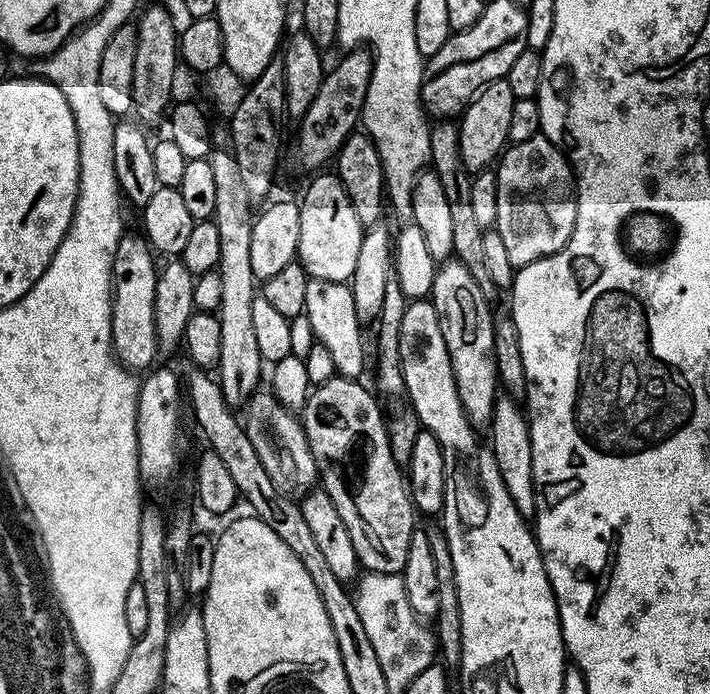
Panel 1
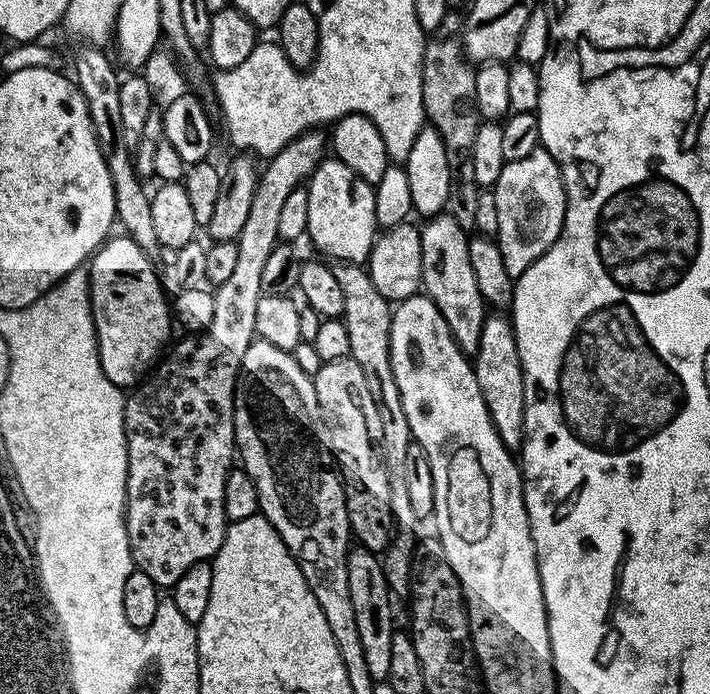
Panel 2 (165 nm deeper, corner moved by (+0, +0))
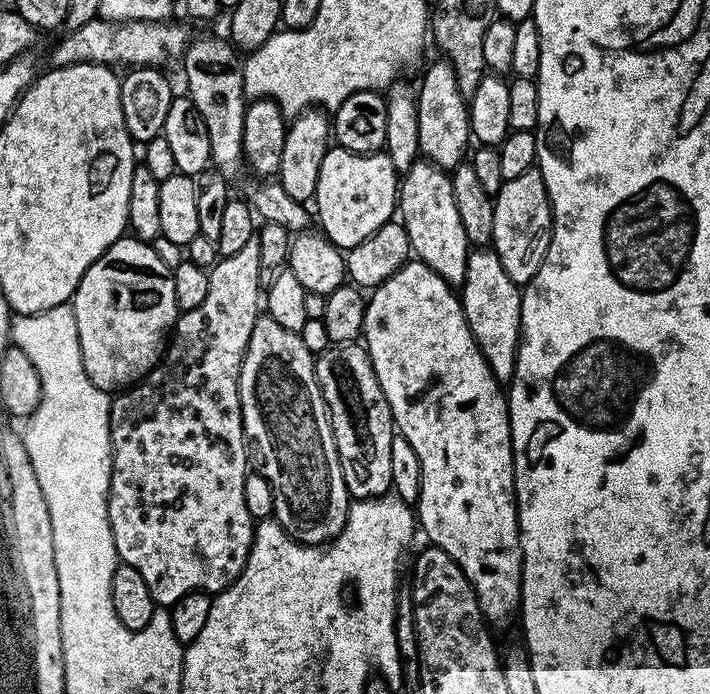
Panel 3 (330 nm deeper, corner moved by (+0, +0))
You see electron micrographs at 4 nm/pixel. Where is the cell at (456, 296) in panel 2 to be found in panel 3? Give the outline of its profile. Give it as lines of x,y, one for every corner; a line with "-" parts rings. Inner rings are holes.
417,159
416,163
410,166
410,170
403,173
399,181
398,216
412,243
415,259
430,266
430,270
434,270
434,274
438,274
446,283
453,286
463,285
470,245
466,238
466,230
462,230
462,218
458,218
458,206
454,206
454,186
451,175
437,164
431,164
429,160

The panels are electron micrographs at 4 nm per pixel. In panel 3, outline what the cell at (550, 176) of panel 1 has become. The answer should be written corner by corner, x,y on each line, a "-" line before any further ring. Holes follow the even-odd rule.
534,166
526,170
526,174
518,174
518,178
505,180
500,188
500,193
494,197
494,234
492,235
491,247
498,254
506,274
514,283
521,286
530,283
534,274
542,266
546,258
546,250
552,241
552,204
546,194
546,182
542,182
542,174
539,167

